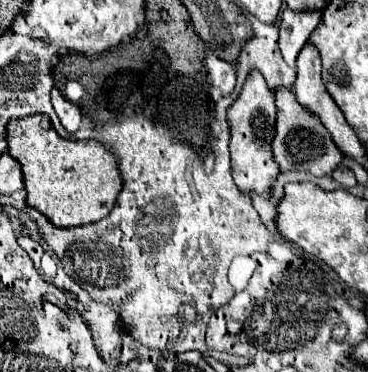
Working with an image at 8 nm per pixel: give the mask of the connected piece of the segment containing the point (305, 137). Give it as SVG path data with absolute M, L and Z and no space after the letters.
M277 88L275 104L277 104L277 124L275 124L275 138L271 144L271 152L281 172L303 170L311 172L313 176L325 176L335 166L341 164L341 152L337 150L329 130L321 126L321 120L315 114L309 114L309 110L305 110L305 106L297 102L293 90Z

